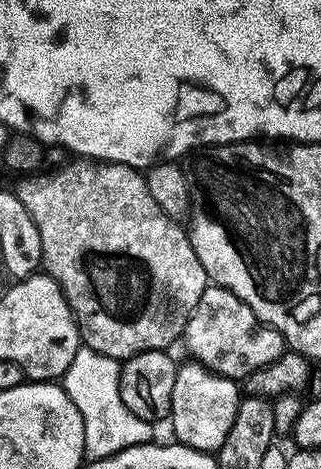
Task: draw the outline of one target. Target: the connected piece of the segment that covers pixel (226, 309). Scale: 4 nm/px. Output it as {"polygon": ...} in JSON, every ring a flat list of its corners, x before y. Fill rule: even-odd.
{"polygon":[[209,284,202,292,202,300,198,300,190,320,186,324,182,335,182,342,188,345,188,350,193,359,205,366,207,370,213,370,224,378,243,380,249,378,256,370,263,370,264,367,278,360,285,354,286,347,284,338,272,326,260,321,260,317,249,308,234,292,215,284]]}

